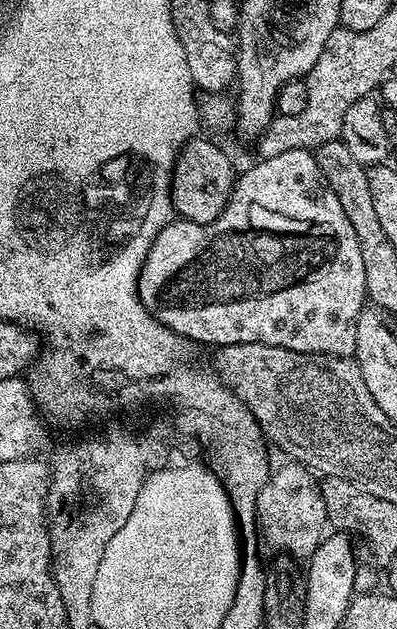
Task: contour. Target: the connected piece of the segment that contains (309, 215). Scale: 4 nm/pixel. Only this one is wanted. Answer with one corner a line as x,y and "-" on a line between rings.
288,150
279,152
279,156
261,158
242,178
240,175
236,179
227,208
211,224
176,221
167,223
157,235
152,235
149,251
145,254
145,262
141,266
141,277
137,282
141,301
171,329
194,343
206,342
207,345
213,346
212,348
244,342
262,342
268,346
278,346
305,354
353,354
357,321
361,311
367,306
367,271
363,268
363,251
359,248
359,236
355,236
355,228
351,228
351,220
347,220
343,204
339,204
339,196
335,196
335,192
327,184
317,163
316,153
308,150

